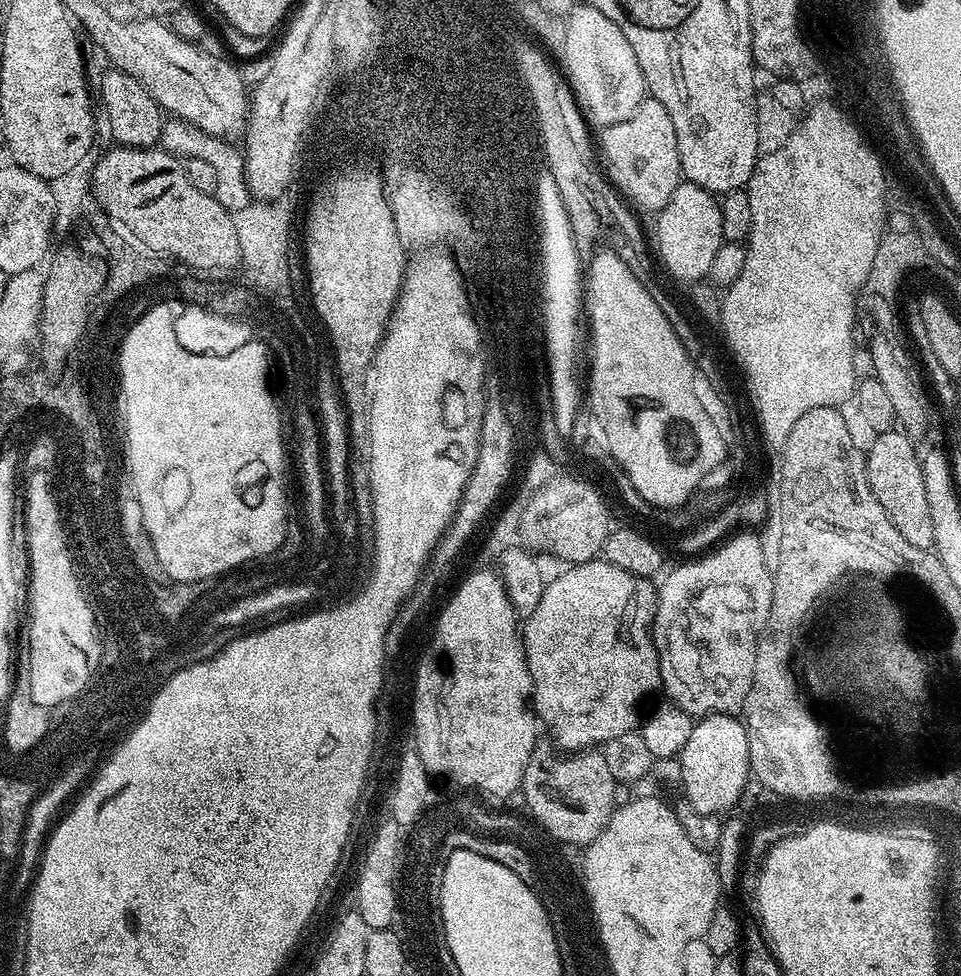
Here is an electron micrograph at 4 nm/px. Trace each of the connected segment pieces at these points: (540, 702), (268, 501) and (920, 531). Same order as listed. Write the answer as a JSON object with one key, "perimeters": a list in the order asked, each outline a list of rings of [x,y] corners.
{"perimeters":[[[[603,558],[587,560],[581,564],[565,567],[565,569],[561,576],[556,576],[553,580],[551,577],[545,583],[544,592],[538,598],[538,606],[534,606],[534,610],[523,621],[522,639],[526,654],[526,666],[530,670],[530,678],[532,679],[531,707],[536,713],[539,723],[541,725],[548,724],[549,730],[552,731],[553,738],[551,737],[551,739],[554,741],[555,747],[571,754],[591,749],[593,746],[602,746],[610,738],[616,738],[618,734],[633,731],[638,724],[636,711],[639,710],[640,703],[652,691],[657,691],[660,688],[660,663],[658,662],[656,647],[652,644],[652,623],[656,617],[658,588],[649,577],[630,574],[630,570],[622,570],[622,566],[614,566]]],[[[156,304],[132,329],[123,333],[123,340],[118,347],[118,388],[124,393],[126,402],[126,438],[132,440],[129,454],[132,455],[132,476],[134,486],[140,492],[142,511],[149,519],[154,552],[158,560],[164,560],[162,569],[168,568],[172,576],[208,576],[211,572],[220,572],[228,564],[236,564],[247,555],[270,550],[279,540],[280,503],[278,496],[279,451],[276,437],[275,411],[270,407],[268,392],[264,386],[265,360],[263,348],[256,340],[249,340],[225,357],[191,353],[183,349],[175,340],[173,326],[174,312],[164,304]]],[[[889,430],[877,432],[871,438],[872,445],[866,448],[864,469],[870,482],[870,490],[874,490],[874,498],[878,498],[882,510],[886,510],[886,518],[894,522],[894,530],[902,534],[902,538],[910,542],[912,548],[932,546],[934,523],[930,518],[922,466],[918,462],[913,437],[908,436],[903,430]]]]}

